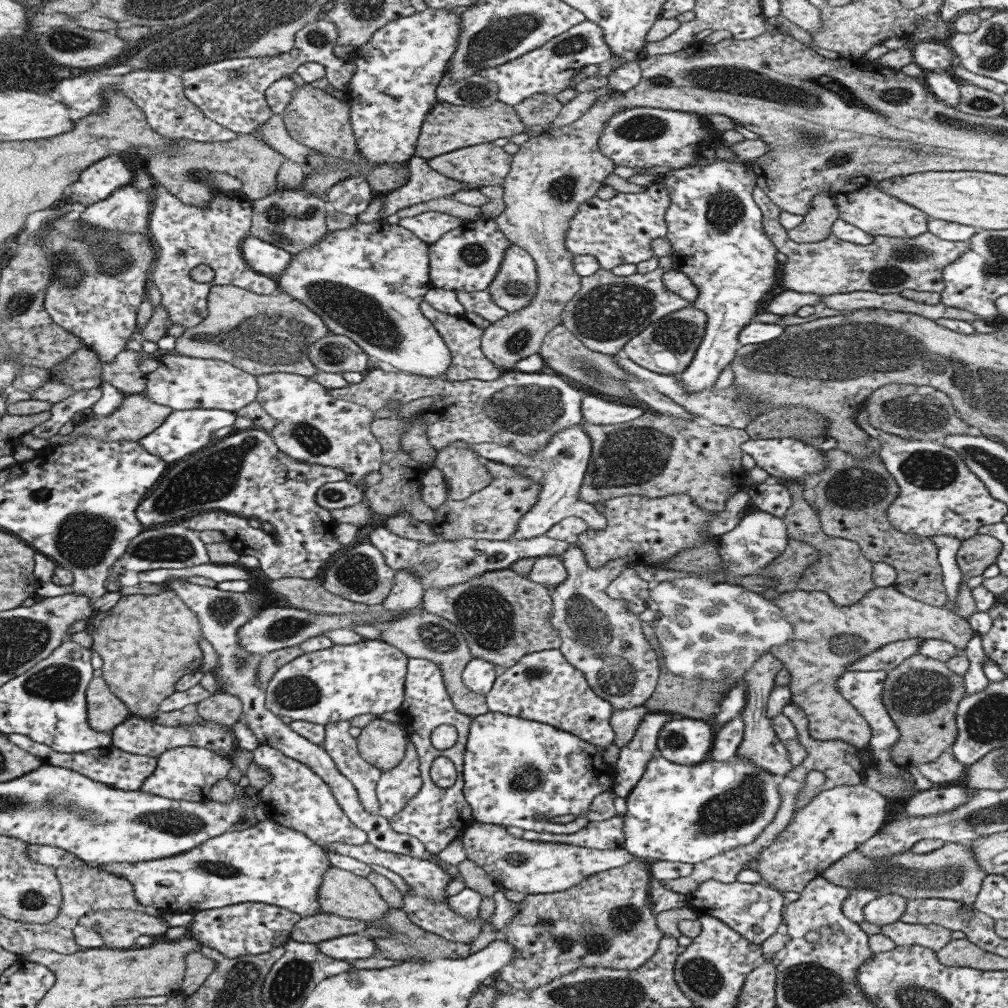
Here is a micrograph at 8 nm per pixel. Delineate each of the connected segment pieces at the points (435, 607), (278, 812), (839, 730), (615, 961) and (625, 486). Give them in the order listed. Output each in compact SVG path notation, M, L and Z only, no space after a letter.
M511 568L490 571L448 588L425 591L426 612L449 620L466 639L471 656L506 669L531 652L560 649L559 632L551 623L552 588L532 582Z
M259 745L252 754L252 760L271 774L271 780L259 789L258 802L267 812L269 821L304 834L322 848L332 843L355 846L366 843L365 833L344 815L328 784L311 768L268 745Z
M894 586L875 587L860 600L860 603L846 607L836 606L825 592L806 592L798 589L781 593L778 598L772 598L772 602L786 615L786 620L793 628L792 638L787 640L787 643L771 648L771 653L791 674L791 702L806 713L810 733L816 740L843 740L859 749L866 749L869 746L872 738L870 725L840 694L835 683L843 672L850 671L849 666L856 659L881 649L887 644L906 639L943 640L962 650L967 647L976 633L965 618L960 618L944 607L934 607L913 600L912 597L898 592Z
M635 857L622 867L588 876L568 890L526 895L519 902L519 913L503 928L503 939L515 950L515 957L498 974L514 989L534 990L580 967L631 971L642 966L664 938L649 904L649 892L655 882L649 866L646 860Z
M648 411L642 416L635 418L622 424L609 424L604 426L603 424L587 424L583 426L584 432L590 437L592 443L592 458L590 458L590 464L585 474L582 486L578 496L587 503L602 502L603 500L610 500L612 497L626 496L626 495L640 495L647 497L663 497L670 496L671 494L686 493L689 494L695 505L707 511L720 512L725 509L725 504L732 498L735 492L745 490L745 477L746 470L742 467L742 449L741 444L746 442L749 438L749 434L745 429L737 429L729 426L720 426L709 424L703 421L684 420L683 418L672 418L671 416L664 416L663 414Z

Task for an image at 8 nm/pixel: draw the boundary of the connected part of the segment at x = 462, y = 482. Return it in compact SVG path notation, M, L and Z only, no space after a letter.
M455 440L446 448L437 451L434 467L445 476L449 498L452 500L464 500L493 481L492 473L488 471L486 464L482 463L482 458L466 445L468 443Z

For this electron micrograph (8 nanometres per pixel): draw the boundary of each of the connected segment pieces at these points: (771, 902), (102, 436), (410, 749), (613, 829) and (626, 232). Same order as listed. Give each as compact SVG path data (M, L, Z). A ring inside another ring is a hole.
M706 880L694 891L688 894L686 906L696 912L698 916L715 916L718 920L733 928L748 942L761 945L783 930L785 908L783 894L775 888L759 883L742 883L739 881L726 884L718 880Z
M143 393L136 395L125 395L124 402L116 408L112 414L105 417L96 416L92 413L77 423L74 430L66 435L54 435L49 438L50 445L64 445L71 442L77 436L93 436L99 438L102 442L116 442L118 440L132 440L137 441L156 430L158 426L168 418L168 415L173 410L170 407L156 404L144 396Z
M410 740L406 745L405 757L394 768L382 772L378 779L379 816L392 819L408 806L422 785L419 756L415 744Z
M618 815L610 819L590 821L579 832L572 835L534 832L522 828L506 827L506 831L515 838L529 842L550 842L553 844L570 844L598 850L620 849L624 846L623 818Z
M654 183L644 192L618 193L610 200L592 197L583 202L571 218L571 230L565 244L576 255L590 255L598 260L600 269L611 271L620 264L635 264L637 272L646 274L658 268L652 240L667 236L665 214L670 204L667 190Z

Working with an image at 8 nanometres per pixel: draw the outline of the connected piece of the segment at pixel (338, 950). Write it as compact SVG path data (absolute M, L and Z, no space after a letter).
M353 933L331 940L324 940L317 946L326 956L348 962L378 956L376 943L364 934Z

